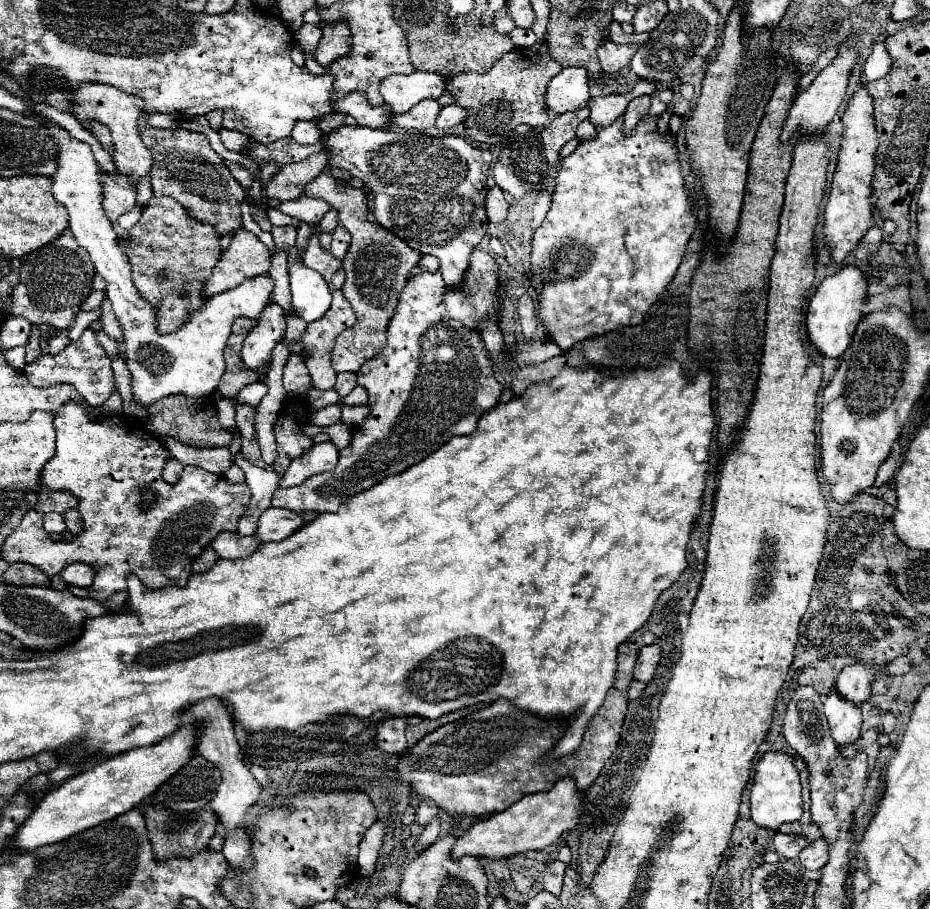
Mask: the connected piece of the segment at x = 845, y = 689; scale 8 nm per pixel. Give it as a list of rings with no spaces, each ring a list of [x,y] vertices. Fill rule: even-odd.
[[[854,662],[850,666],[844,666],[842,672],[838,674],[836,690],[844,698],[848,698],[856,704],[862,704],[872,694],[872,682],[876,680],[876,674],[878,674],[878,666]]]

